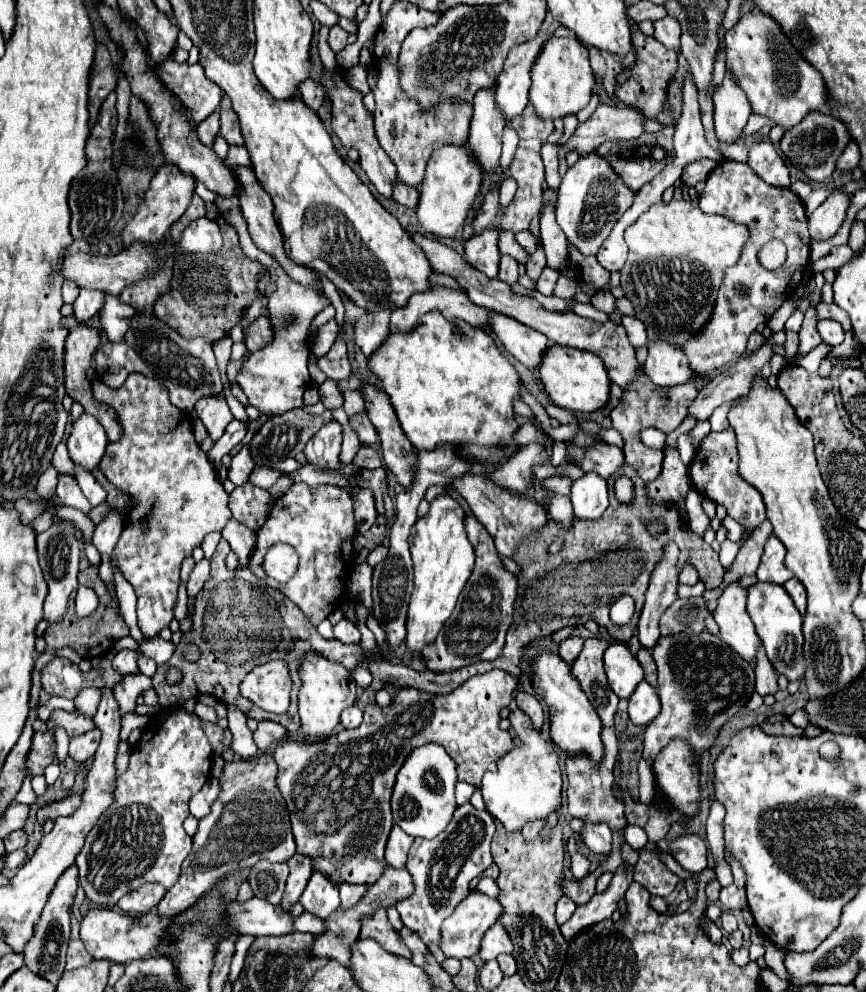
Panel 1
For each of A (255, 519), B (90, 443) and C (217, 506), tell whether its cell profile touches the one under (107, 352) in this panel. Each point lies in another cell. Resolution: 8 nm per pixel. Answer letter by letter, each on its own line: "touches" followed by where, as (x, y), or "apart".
A: apart
B: apart
C: touches (152, 379)

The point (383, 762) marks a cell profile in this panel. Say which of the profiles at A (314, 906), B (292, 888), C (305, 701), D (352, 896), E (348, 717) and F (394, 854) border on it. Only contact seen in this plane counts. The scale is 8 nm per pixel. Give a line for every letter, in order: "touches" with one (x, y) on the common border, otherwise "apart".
A: touches (326, 877)
B: touches (310, 860)
C: touches (323, 739)
D: touches (352, 884)
E: touches (359, 725)
F: touches (385, 846)

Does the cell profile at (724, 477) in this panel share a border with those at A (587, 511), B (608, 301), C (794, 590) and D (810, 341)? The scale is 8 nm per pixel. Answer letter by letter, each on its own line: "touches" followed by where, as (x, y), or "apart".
A: apart
B: apart
C: apart
D: apart

